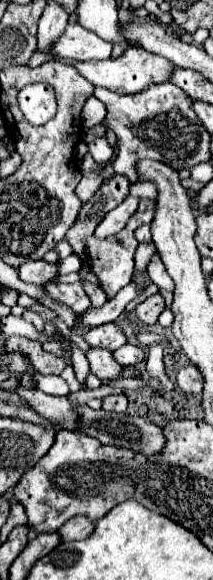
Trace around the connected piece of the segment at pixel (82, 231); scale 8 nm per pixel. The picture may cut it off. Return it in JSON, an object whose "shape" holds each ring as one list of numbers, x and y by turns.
{"shape":[[115,173,111,179,103,181,99,191,81,207,79,221,67,231,67,239,73,245,73,251,79,257,87,257,85,249,85,237,95,231,95,227,101,223,101,219,115,209,125,197,129,195,129,179,125,175]]}

